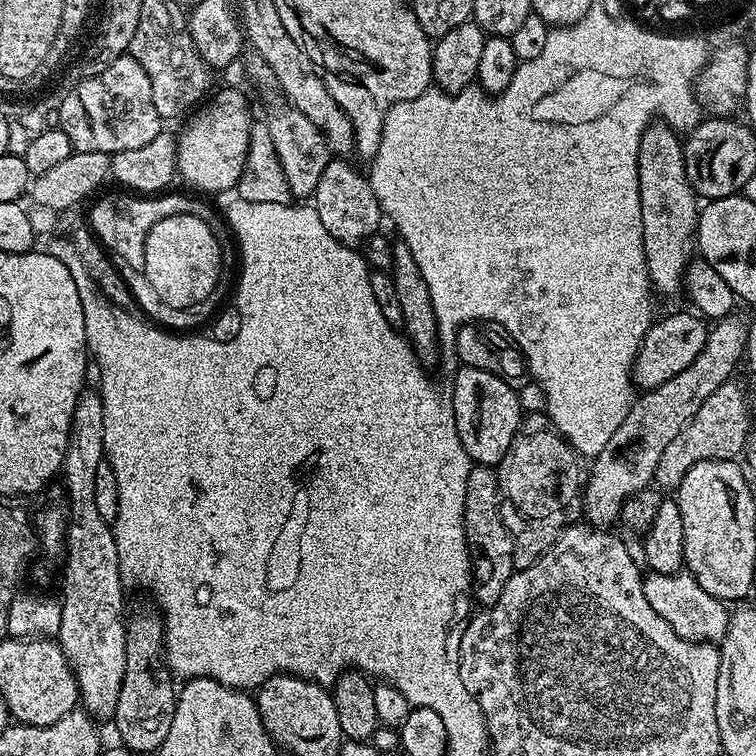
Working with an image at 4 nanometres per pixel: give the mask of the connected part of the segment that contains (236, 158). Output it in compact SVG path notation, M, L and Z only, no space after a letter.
M234 88L219 90L189 119L188 131L177 139L176 167L179 177L204 192L230 192L240 180L249 149L249 130L253 126L247 98Z

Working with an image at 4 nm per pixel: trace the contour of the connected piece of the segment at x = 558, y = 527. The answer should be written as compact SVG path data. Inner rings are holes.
M525 413L520 420L516 436L510 442L510 450L502 458L498 466L500 477L500 516L504 519L506 530L512 535L512 562L517 569L530 566L554 542L565 528L577 523L584 510L584 486L586 483L586 468L580 465L581 453L569 444L561 432L553 426L547 413Z

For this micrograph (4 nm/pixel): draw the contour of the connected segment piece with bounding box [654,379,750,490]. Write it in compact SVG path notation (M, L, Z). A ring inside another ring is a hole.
M735 379L726 381L698 409L698 414L682 426L677 437L666 446L665 453L659 458L655 468L655 483L664 490L674 490L679 487L686 472L700 461L736 460L745 451L748 437L748 396L744 388L736 384Z

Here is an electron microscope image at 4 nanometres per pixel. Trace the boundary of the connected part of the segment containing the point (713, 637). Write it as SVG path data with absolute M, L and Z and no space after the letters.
M687 571L674 574L652 572L643 577L642 583L646 602L650 602L654 614L663 618L674 634L697 642L719 642L724 639L730 615L729 609L724 609L727 608L725 601L706 594L706 590L702 590L702 586L698 586L698 582Z

